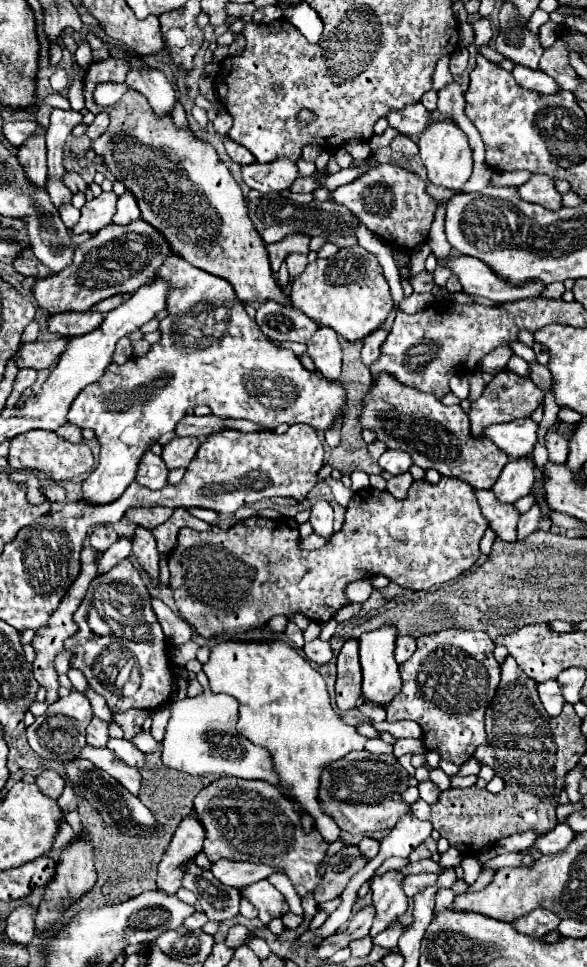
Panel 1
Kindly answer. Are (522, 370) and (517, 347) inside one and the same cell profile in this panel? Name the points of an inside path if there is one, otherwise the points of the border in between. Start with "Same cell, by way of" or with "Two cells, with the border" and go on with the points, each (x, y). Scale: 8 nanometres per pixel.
Two cells, with the border (513, 354), (523, 358), (529, 364)

